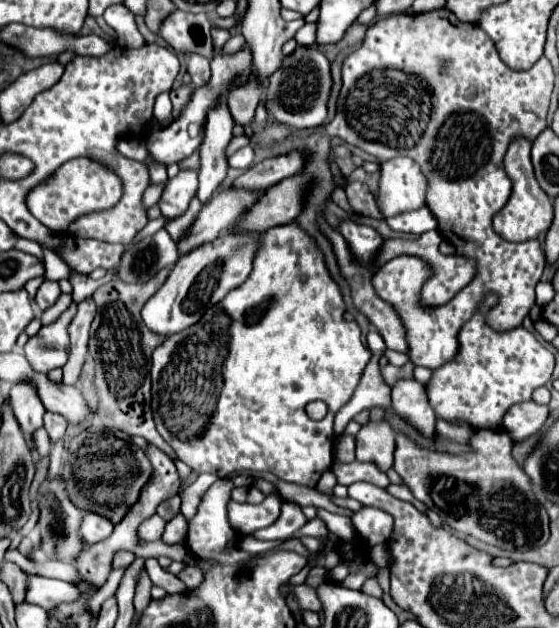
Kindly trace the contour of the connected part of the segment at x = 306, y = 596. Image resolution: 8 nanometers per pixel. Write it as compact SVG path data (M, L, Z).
M301 584L295 588L295 596L299 600L299 606L301 606L301 612L303 610L315 610L315 612L321 612L321 602L317 600L317 594L315 590L309 590L309 586Z

